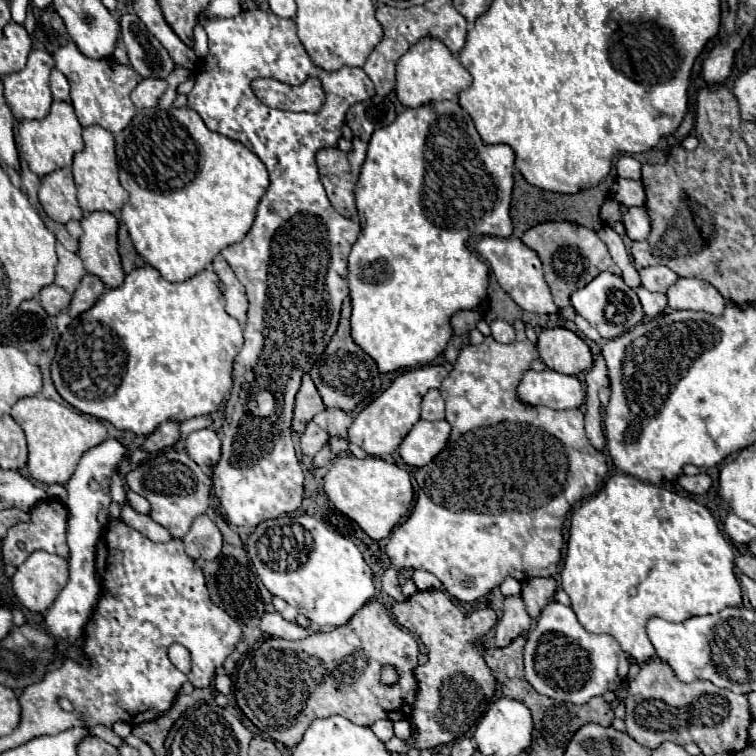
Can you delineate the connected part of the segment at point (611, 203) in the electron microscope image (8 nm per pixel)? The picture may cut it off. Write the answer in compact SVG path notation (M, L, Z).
M607 199L607 201L601 205L599 217L601 217L601 221L603 221L603 223L607 223L607 225L615 225L617 221L621 221L619 203L617 203L615 199Z

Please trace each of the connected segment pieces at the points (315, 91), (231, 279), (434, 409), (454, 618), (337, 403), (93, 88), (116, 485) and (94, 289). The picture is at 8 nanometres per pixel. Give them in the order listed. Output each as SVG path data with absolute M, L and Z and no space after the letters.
M272 78L256 79L253 93L261 103L285 111L317 113L325 103L319 79L307 79L297 87L282 86L282 82Z
M217 257L213 261L213 269L219 275L223 283L223 295L225 295L225 311L235 317L241 325L247 323L247 297L245 287L239 283L235 273L231 271L229 263L223 257Z
M431 389L431 391L423 397L421 419L427 419L427 421L445 419L445 399L443 399L443 395L439 393L439 389Z
M429 589L393 603L391 613L399 625L411 633L415 631L423 641L429 649L429 661L415 667L417 697L413 703L413 735L409 739L393 737L385 747L391 753L409 753L409 749L431 749L463 737L477 725L473 719L479 721L483 717L495 693L495 677L483 661L483 647L477 643L477 637L497 623L495 611L487 607L465 617L443 591Z
M345 299L337 333L333 335L331 343L325 347L323 357L309 371L317 391L323 397L325 407L327 409L341 409L347 413L351 413L361 401L367 401L373 393L375 393L375 397L381 393L381 379L379 379L379 371L377 371L375 361L367 353L363 353L363 349L359 349L351 339L349 315L351 315L351 303L349 303L349 299Z
M69 39L67 45L55 51L55 67L69 79L71 97L75 113L83 127L101 125L111 133L119 133L135 115L135 105L129 99L129 93L137 85L137 73L131 65L121 65L113 57L107 59L91 59L79 51L75 41Z
M115 467L115 475L111 479L113 479L111 497L113 497L113 501L119 503L119 507L123 507L123 503L125 503L125 481L121 477L121 469L119 467Z
M85 275L83 281L81 281L81 285L79 285L79 289L75 291L75 295L73 295L73 299L71 299L69 315L75 319L75 317L79 317L83 311L89 311L89 309L97 303L99 295L103 295L103 291L105 291L105 287L103 287L103 283L101 283L99 277Z

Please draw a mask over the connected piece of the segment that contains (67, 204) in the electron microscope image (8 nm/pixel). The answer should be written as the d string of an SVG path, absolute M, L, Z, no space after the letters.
M69 167L57 169L43 177L39 187L39 201L47 217L57 223L69 223L81 219L81 207L77 203L77 189Z

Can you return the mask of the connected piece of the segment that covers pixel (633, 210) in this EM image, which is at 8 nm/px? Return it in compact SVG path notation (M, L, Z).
M629 207L623 215L623 225L627 229L629 239L643 241L651 231L651 217L647 215L645 207Z

